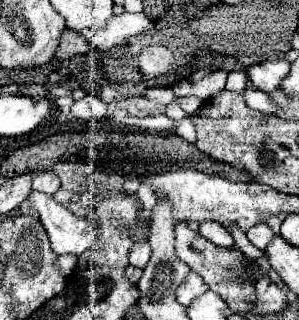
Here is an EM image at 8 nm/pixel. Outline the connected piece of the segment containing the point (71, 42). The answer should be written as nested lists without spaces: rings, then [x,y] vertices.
[[[66,29],[64,31],[64,37],[60,39],[58,51],[56,51],[56,59],[72,59],[74,55],[88,53],[88,51],[90,51],[88,41],[82,35],[70,33],[70,29]]]

